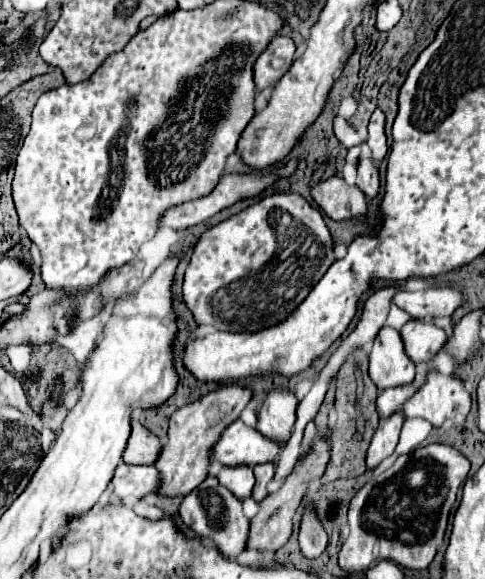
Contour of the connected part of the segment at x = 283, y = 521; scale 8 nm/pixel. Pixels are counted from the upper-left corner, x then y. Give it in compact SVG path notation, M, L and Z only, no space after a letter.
M324 448L322 454L314 454L314 452L306 454L304 458L298 460L294 472L286 478L284 486L276 494L270 494L262 500L262 510L250 520L250 532L248 532L248 542L246 542L248 550L276 552L278 548L282 548L288 542L288 538L292 534L292 516L298 510L298 506L306 494L306 484L312 478L320 478L320 474L326 466L326 460L328 460L328 448Z

